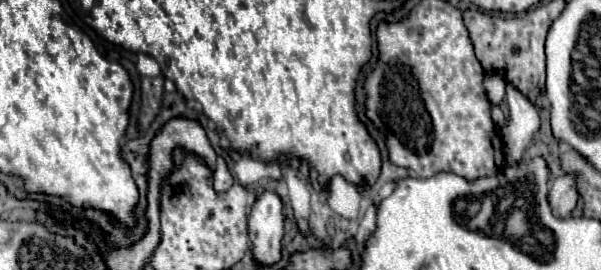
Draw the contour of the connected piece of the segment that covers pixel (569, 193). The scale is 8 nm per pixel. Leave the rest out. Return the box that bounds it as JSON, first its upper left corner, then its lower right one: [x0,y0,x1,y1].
[549,176,577,218]

